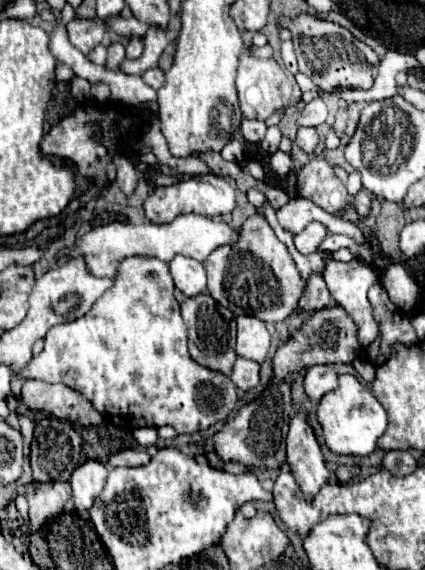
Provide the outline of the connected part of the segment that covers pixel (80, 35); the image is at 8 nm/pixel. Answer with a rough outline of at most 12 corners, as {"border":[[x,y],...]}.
{"border":[[74,18],[66,26],[70,42],[90,52],[102,42],[106,22]]}

